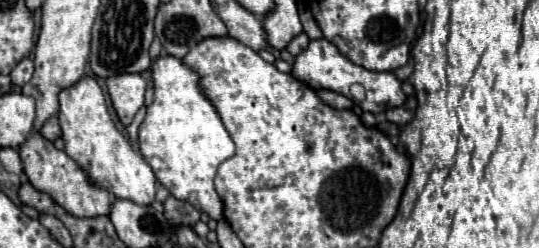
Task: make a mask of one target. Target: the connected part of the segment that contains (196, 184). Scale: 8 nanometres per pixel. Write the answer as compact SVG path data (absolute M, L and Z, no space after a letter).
M164 55L152 65L154 101L146 109L146 117L138 129L140 153L152 167L160 185L164 185L176 199L188 201L196 209L208 213L210 219L224 217L222 199L214 189L218 167L234 155L234 141L212 101L200 87L200 75L182 59Z

